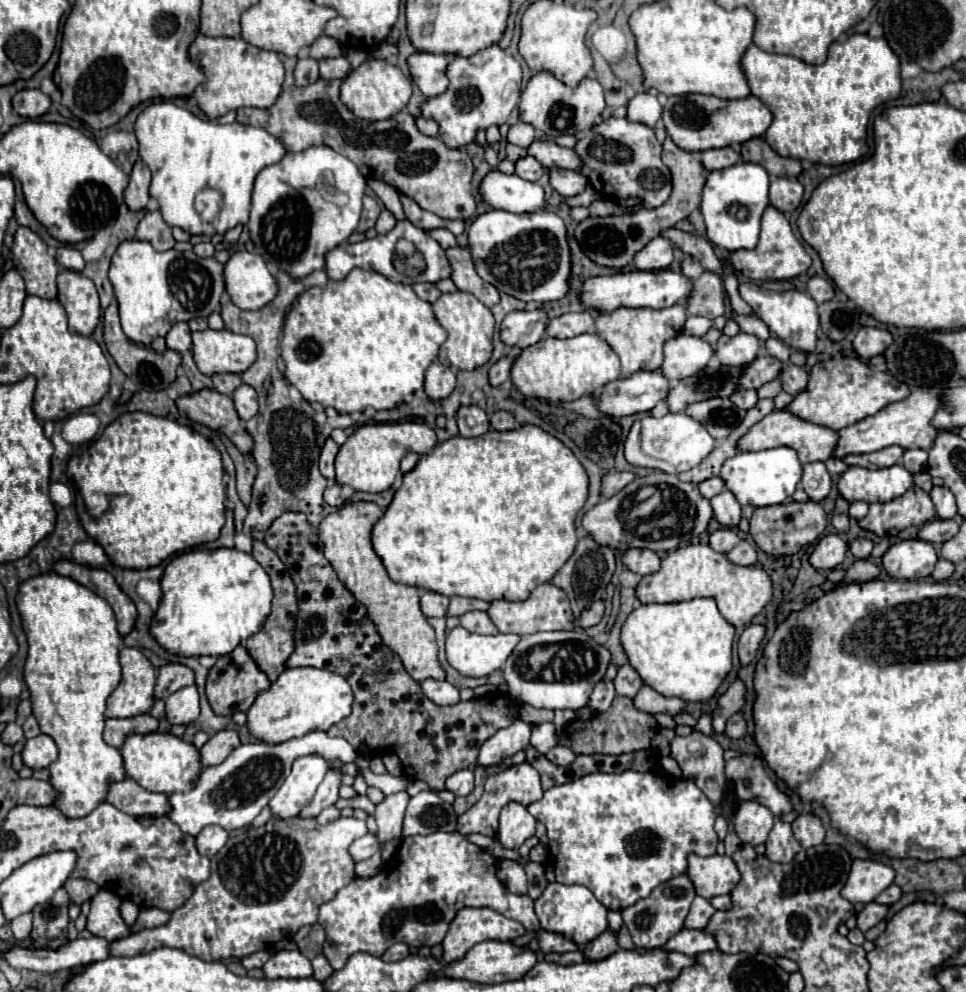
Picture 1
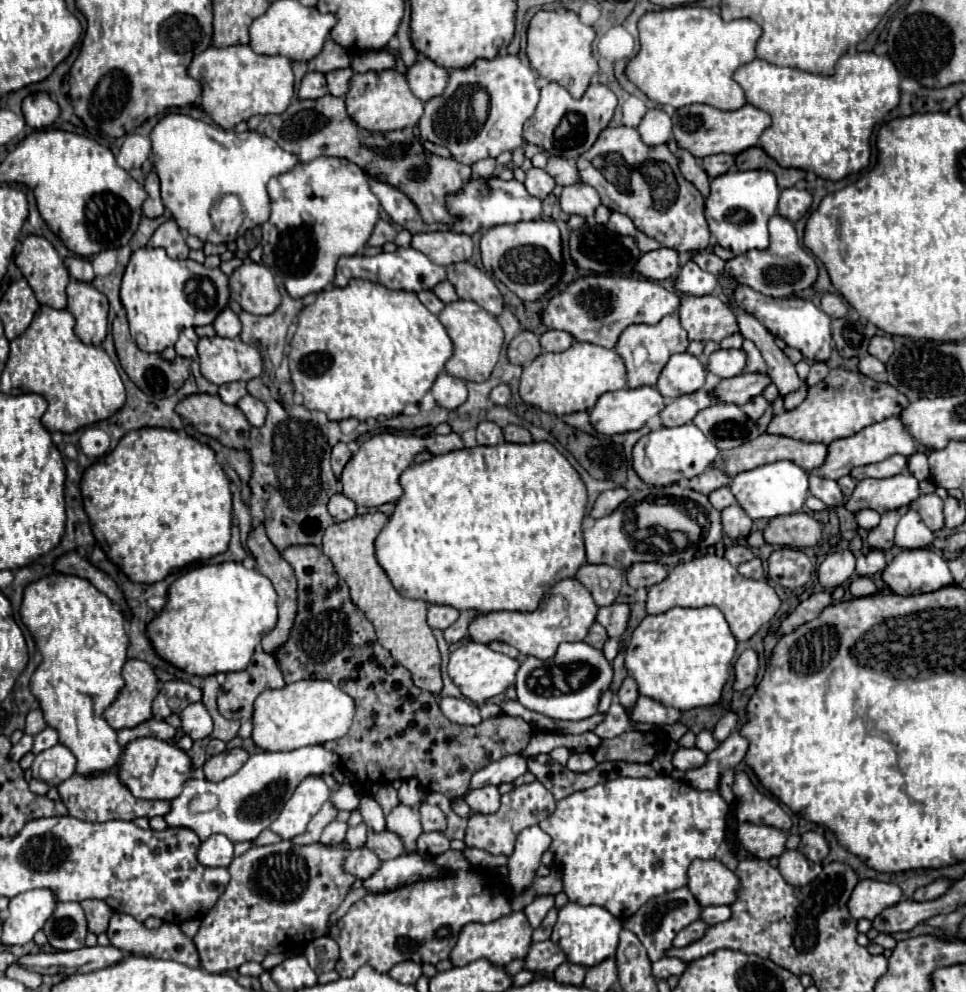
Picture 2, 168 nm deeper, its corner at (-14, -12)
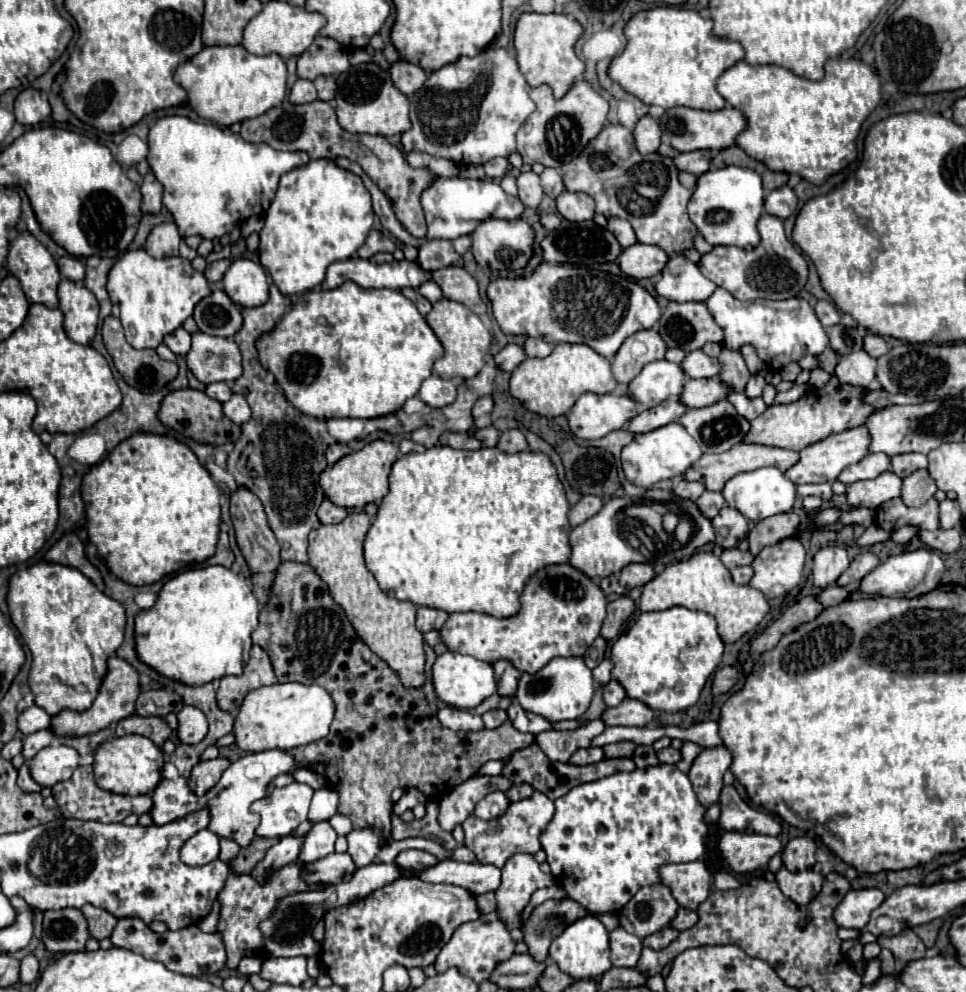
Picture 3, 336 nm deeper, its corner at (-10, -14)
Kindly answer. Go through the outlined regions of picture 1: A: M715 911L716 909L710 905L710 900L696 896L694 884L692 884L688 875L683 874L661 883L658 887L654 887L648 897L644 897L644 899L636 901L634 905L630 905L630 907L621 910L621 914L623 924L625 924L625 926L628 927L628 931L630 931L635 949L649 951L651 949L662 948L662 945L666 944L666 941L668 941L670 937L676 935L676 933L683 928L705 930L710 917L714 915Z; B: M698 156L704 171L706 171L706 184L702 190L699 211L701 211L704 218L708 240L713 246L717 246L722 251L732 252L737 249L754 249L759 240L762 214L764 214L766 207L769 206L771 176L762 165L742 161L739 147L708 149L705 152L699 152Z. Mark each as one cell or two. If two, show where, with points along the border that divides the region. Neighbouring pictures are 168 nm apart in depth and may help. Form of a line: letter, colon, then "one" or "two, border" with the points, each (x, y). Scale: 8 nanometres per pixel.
A: two, border (697, 896), (690, 904), (683, 921), (684, 927)
B: two, border (740, 160), (728, 167), (709, 170), (706, 173)

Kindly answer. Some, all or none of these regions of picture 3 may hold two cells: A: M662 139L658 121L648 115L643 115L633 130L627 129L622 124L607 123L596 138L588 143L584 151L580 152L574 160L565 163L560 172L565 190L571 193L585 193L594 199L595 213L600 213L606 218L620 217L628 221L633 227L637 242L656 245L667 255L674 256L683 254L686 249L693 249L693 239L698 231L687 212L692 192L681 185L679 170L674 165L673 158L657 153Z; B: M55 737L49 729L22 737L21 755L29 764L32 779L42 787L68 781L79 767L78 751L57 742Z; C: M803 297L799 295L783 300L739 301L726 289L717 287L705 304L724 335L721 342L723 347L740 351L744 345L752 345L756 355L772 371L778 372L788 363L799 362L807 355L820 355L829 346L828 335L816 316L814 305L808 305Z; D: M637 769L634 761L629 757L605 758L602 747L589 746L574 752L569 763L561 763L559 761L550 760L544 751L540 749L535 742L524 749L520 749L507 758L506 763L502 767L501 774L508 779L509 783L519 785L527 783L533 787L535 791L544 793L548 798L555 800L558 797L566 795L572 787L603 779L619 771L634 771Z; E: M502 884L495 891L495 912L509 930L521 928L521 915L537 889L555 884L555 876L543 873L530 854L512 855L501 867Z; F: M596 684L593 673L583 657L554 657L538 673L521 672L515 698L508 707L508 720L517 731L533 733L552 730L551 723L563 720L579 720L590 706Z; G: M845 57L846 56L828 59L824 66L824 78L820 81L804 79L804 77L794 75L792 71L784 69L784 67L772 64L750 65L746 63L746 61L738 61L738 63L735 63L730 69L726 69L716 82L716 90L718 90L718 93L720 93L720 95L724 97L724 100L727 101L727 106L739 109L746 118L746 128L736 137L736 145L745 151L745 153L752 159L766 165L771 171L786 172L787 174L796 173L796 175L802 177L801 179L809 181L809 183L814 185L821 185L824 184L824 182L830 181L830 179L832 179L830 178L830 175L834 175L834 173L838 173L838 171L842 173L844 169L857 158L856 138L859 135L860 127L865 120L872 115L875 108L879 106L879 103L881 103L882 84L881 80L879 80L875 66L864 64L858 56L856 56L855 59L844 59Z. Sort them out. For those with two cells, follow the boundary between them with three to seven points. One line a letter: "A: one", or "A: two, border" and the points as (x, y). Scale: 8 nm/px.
A: two, border (633, 130), (633, 141), (635, 148), (639, 152), (642, 154), (656, 152)
B: two, border (55, 741), (44, 746), (28, 763)
C: one
D: two, border (605, 758), (589, 764), (573, 764), (569, 762)
E: one
F: two, border (513, 699), (526, 710), (539, 714), (551, 722)
G: one

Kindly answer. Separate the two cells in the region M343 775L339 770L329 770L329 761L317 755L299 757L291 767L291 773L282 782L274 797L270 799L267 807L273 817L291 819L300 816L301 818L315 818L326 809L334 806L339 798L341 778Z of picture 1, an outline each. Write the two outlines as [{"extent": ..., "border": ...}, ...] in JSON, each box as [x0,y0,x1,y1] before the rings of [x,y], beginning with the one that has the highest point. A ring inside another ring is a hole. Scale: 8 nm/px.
[{"extent":[267,755,329,819],"border":[[[317,755],[299,757],[291,767],[291,773],[282,782],[267,807],[273,817],[291,819],[312,800],[316,789],[329,773],[329,761]]]},{"extent":[298,770,343,818],"border":[[[329,770],[329,773],[324,776],[322,783],[316,789],[310,803],[302,808],[301,812],[298,812],[298,816],[301,818],[315,818],[326,807],[334,806],[339,798],[342,777],[343,775],[339,770]]]}]

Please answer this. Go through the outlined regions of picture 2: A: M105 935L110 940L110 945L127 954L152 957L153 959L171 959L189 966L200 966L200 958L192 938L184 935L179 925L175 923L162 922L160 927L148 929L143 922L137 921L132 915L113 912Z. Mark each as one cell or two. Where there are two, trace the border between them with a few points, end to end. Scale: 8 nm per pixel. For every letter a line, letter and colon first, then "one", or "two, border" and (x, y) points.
A: one

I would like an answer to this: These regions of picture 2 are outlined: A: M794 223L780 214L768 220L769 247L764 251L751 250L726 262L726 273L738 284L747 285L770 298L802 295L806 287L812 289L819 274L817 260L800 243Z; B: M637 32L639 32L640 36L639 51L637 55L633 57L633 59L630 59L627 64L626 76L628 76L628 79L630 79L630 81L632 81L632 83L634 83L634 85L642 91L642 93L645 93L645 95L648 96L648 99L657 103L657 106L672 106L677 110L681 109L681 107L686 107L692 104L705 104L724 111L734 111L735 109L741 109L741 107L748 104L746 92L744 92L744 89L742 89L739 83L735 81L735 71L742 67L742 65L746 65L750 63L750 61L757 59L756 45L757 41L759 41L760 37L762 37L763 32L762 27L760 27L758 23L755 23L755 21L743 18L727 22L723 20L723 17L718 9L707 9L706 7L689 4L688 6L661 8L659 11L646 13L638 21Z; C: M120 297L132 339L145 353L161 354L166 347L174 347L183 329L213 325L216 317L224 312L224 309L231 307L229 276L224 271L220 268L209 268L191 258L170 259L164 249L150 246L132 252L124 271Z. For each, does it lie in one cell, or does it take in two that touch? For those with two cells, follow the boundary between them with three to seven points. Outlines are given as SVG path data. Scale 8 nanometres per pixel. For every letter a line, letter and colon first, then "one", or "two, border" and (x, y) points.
A: one
B: one
C: one

